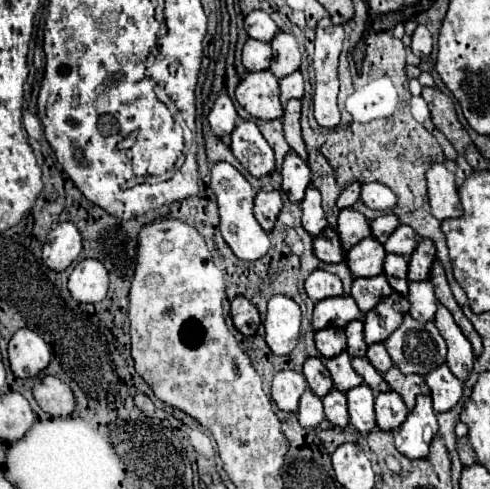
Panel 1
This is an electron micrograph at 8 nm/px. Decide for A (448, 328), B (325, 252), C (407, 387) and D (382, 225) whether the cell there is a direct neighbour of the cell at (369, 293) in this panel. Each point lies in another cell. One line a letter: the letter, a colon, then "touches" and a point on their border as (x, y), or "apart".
A: apart
B: apart
C: apart
D: apart

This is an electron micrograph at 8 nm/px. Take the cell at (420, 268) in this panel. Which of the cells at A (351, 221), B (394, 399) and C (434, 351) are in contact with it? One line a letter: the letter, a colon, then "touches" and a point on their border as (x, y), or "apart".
A: apart
B: apart
C: apart

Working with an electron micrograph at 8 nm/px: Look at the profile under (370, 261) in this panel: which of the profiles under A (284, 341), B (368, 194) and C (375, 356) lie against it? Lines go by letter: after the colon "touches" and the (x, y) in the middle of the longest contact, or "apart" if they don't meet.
A: apart
B: apart
C: apart

